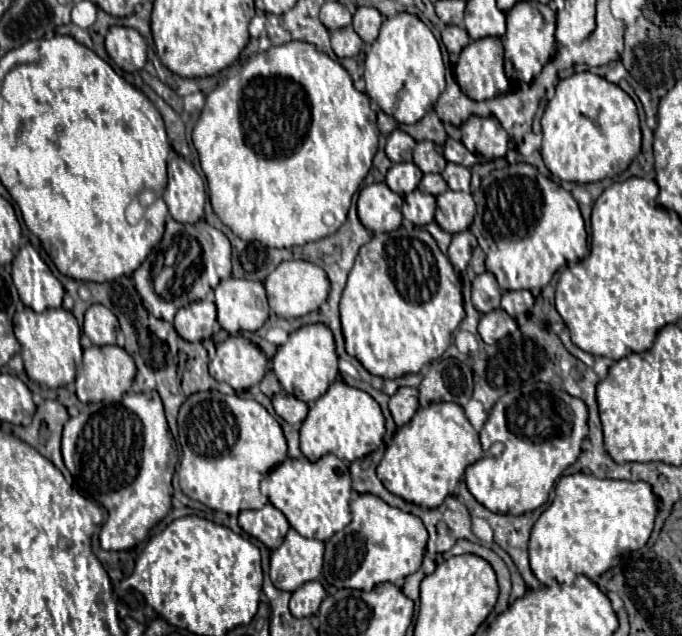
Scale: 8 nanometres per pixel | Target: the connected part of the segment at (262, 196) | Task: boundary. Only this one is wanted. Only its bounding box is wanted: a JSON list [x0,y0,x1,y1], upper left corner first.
[192,40,378,248]

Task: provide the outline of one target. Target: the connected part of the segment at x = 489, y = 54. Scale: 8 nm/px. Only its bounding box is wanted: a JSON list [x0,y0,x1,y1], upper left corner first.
[454,38,509,100]

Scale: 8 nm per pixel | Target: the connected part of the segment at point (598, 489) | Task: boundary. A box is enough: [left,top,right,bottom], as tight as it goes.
[530,474,656,584]

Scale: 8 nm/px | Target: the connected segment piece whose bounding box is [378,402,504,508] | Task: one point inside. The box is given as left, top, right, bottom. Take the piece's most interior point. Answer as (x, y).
(427, 459)

